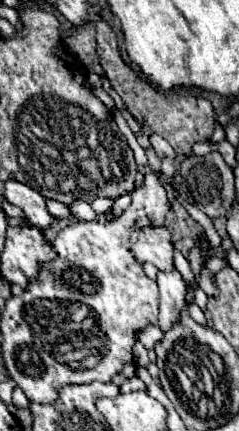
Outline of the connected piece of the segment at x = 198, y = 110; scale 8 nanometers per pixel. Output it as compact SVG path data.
M96 20L96 40L98 40L98 50L96 50L98 62L102 64L112 90L116 90L120 94L126 110L138 122L138 126L146 138L150 138L152 134L158 134L164 140L168 140L168 144L176 150L178 156L190 156L192 146L198 140L206 140L212 136L214 110L208 100L192 96L186 90L174 90L174 92L162 94L162 92L156 92L150 84L142 82L134 74L134 70L124 64L124 60L120 56L116 34L110 30L110 26L104 20Z

